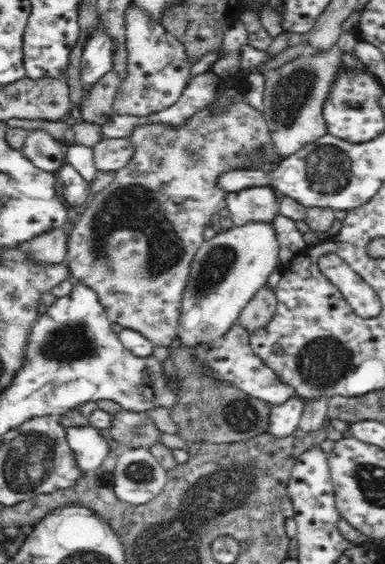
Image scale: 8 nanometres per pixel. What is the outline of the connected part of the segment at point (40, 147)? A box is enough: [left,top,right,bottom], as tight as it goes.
[21,130,67,173]

